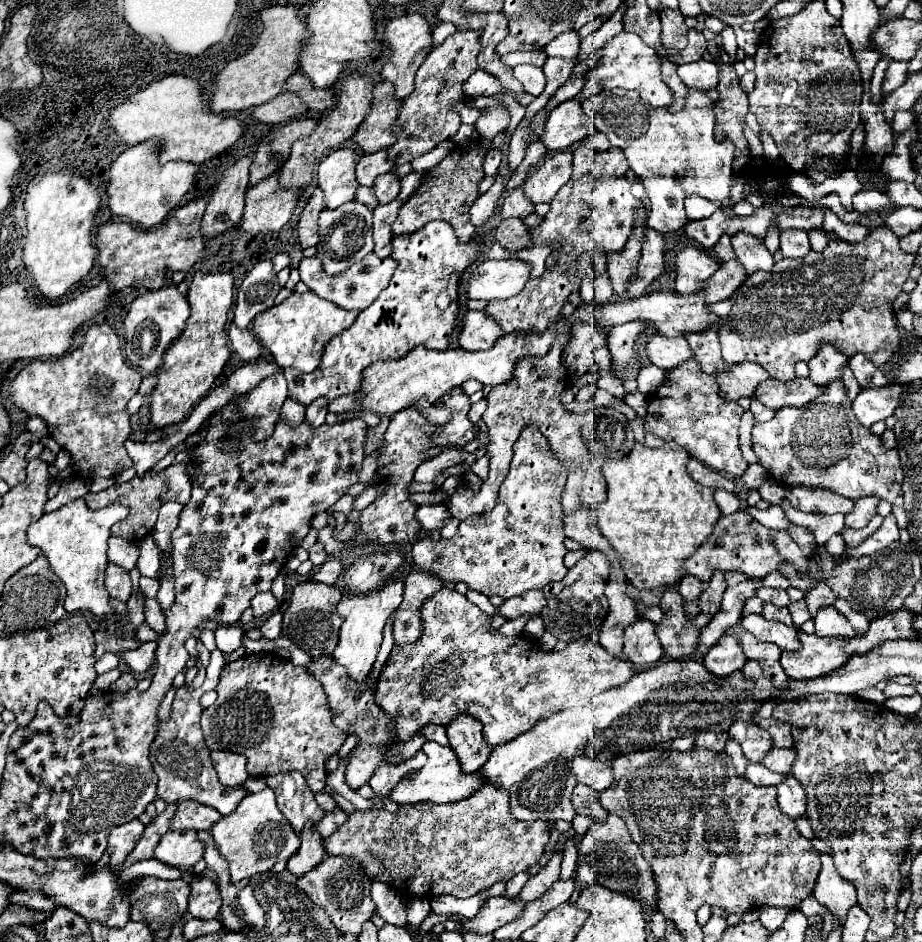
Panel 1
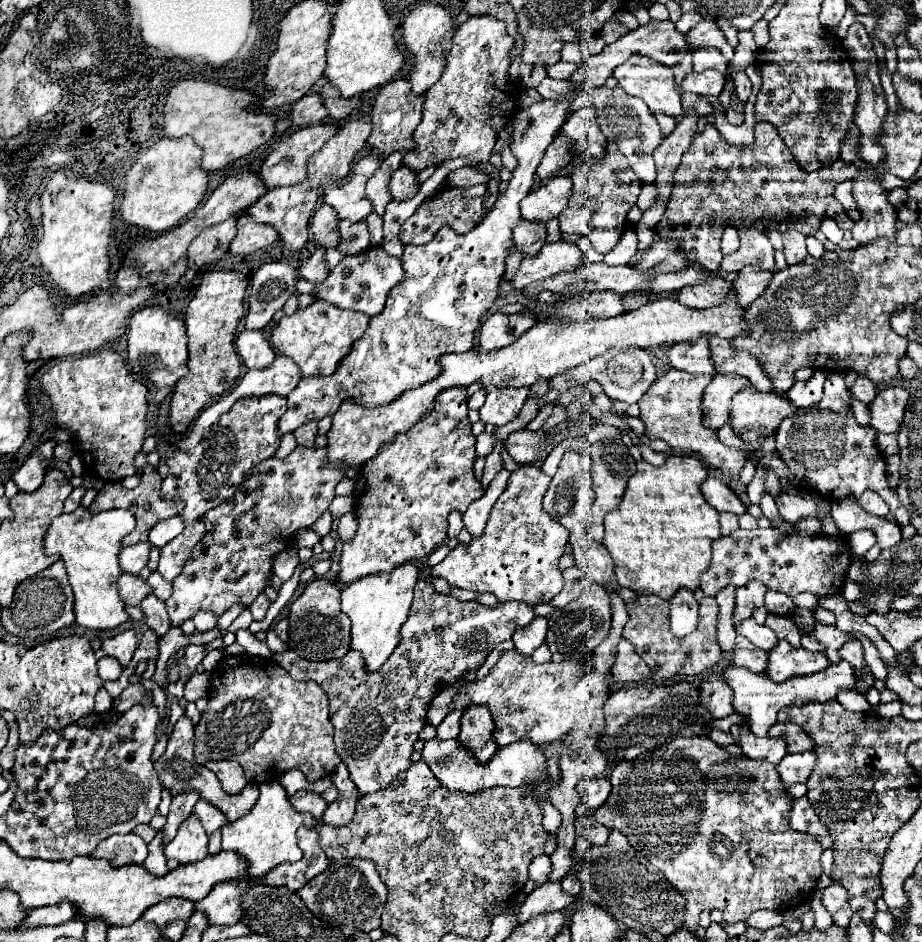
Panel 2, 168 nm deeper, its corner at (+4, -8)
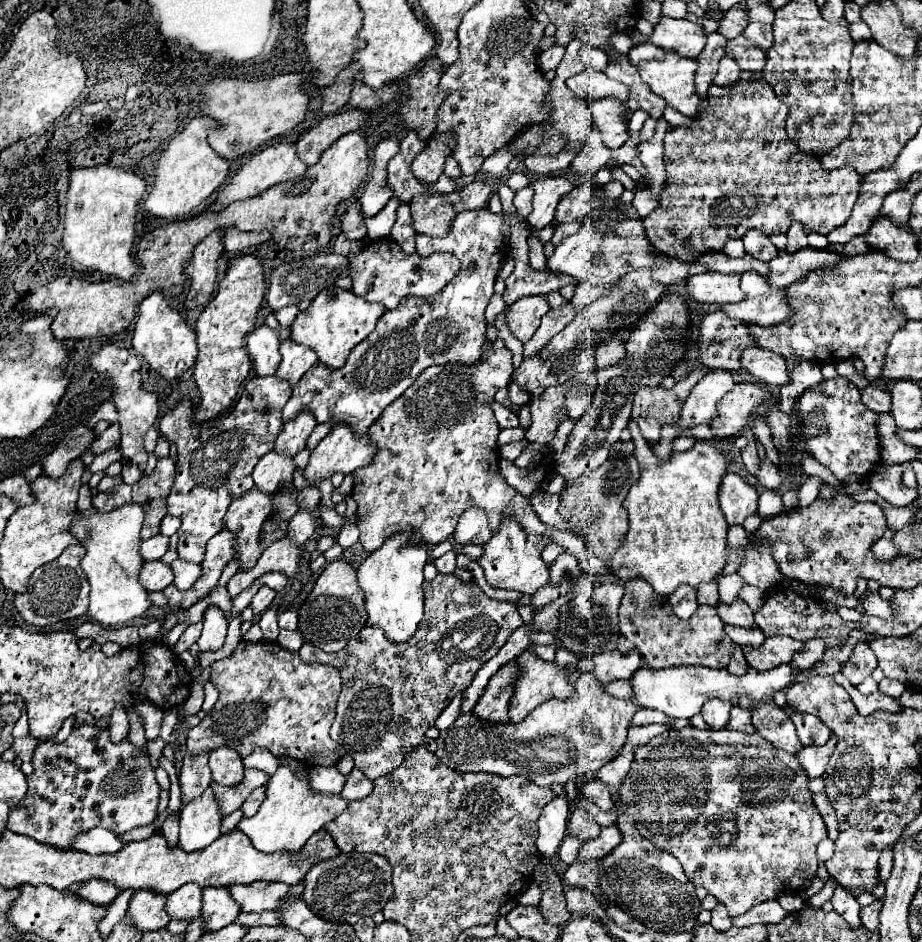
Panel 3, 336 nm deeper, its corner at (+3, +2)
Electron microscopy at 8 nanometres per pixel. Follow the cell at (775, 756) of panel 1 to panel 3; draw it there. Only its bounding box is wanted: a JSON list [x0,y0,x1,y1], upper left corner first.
[799,736,837,778]

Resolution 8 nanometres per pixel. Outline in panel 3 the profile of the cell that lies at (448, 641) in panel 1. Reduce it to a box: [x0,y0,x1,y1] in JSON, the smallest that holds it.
[509,650,575,724]

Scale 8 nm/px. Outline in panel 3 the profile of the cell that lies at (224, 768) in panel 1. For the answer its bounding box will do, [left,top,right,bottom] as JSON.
[209,746,243,786]

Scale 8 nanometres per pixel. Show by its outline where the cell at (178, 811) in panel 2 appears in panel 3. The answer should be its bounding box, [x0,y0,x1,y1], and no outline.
[179,642,343,802]

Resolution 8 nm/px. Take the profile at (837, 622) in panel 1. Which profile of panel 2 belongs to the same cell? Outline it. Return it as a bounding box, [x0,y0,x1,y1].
[838,638,864,664]

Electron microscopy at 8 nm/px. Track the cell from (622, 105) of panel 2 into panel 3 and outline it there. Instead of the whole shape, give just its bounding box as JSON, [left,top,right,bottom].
[567,66,627,108]

